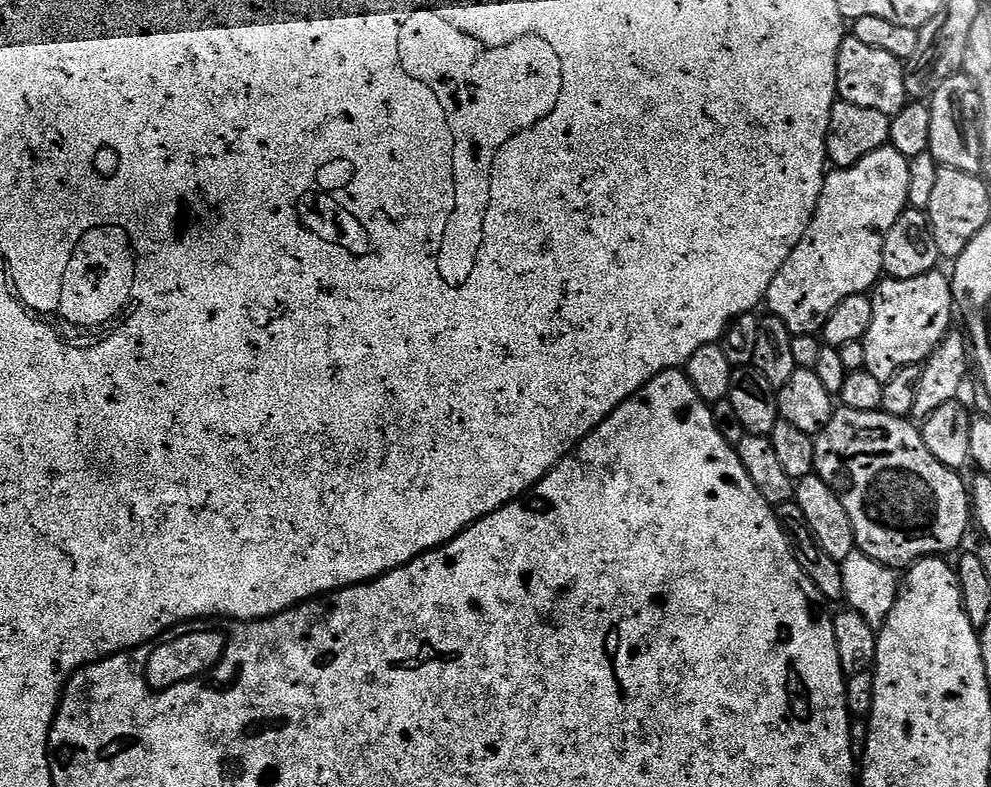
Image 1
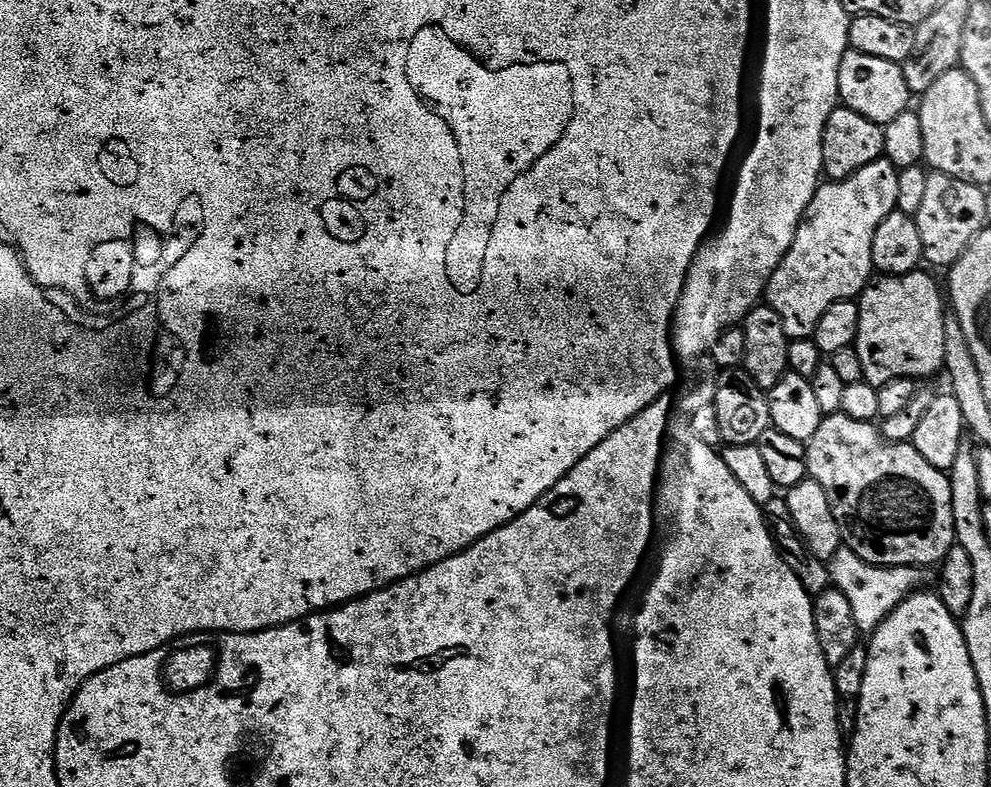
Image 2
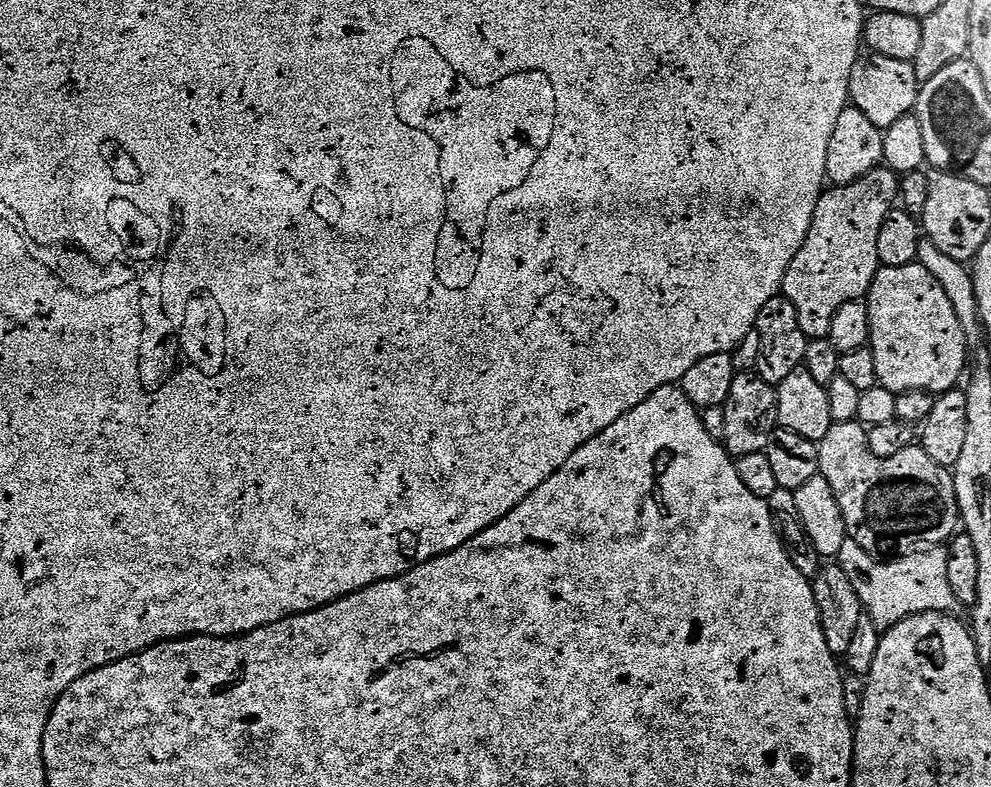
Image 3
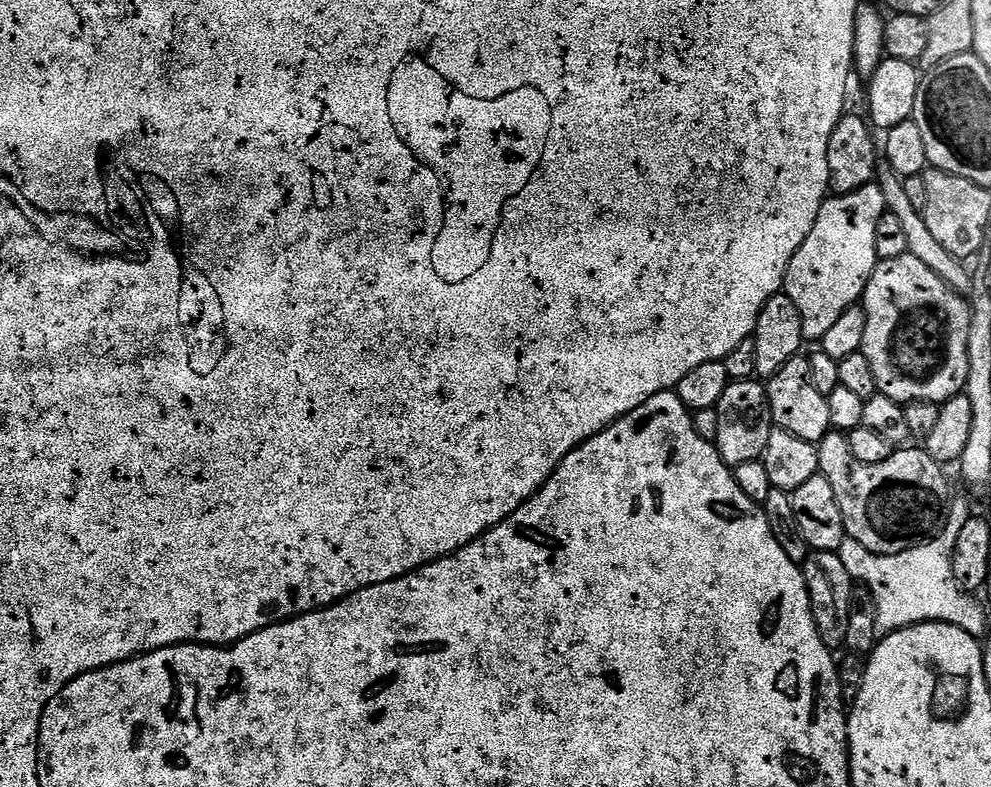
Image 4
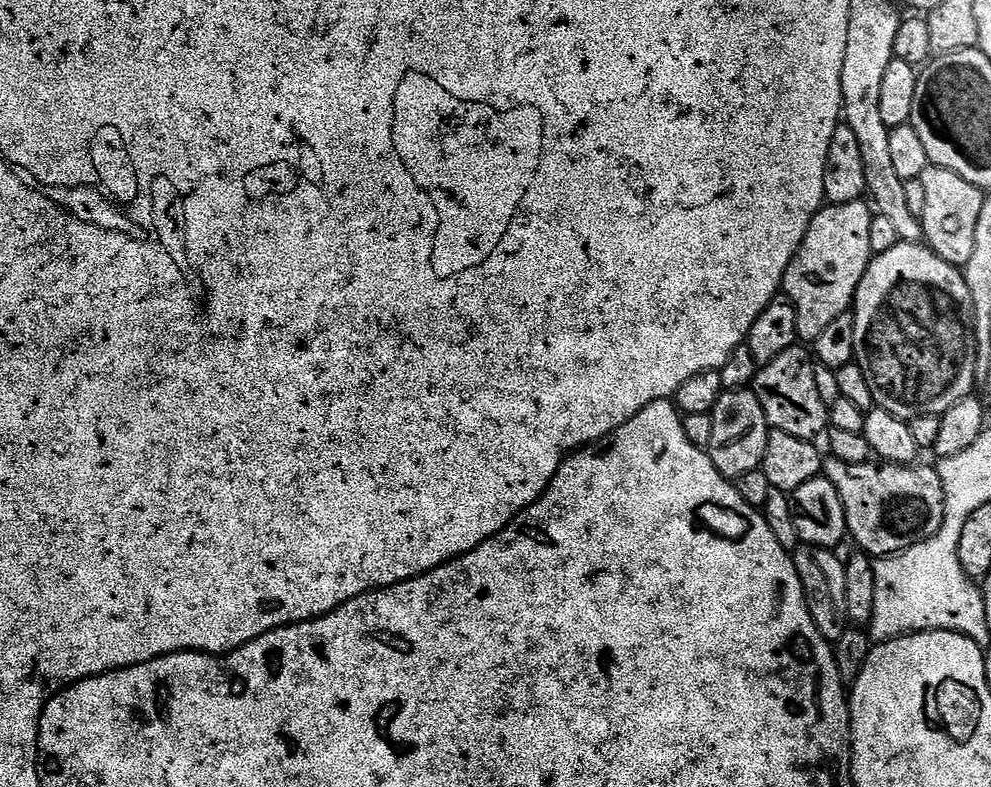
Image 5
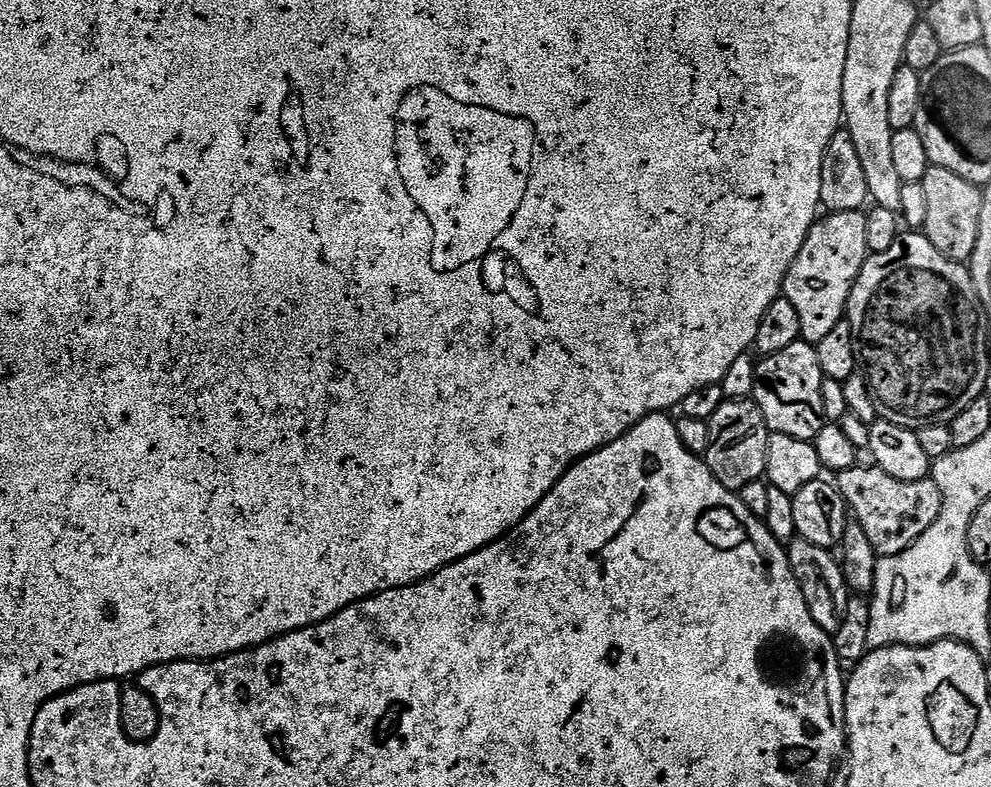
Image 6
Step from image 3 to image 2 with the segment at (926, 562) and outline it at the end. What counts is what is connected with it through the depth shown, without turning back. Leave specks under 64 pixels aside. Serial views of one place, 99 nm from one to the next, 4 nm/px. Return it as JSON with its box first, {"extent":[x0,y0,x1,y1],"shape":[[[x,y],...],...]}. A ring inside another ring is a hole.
{"extent":[831,546,921,630],"shape":[[[845,546],[835,549],[831,557],[832,584],[843,589],[855,608],[856,620],[861,629],[875,630],[901,602],[921,587],[919,567],[883,568],[861,558],[859,551]]]}

